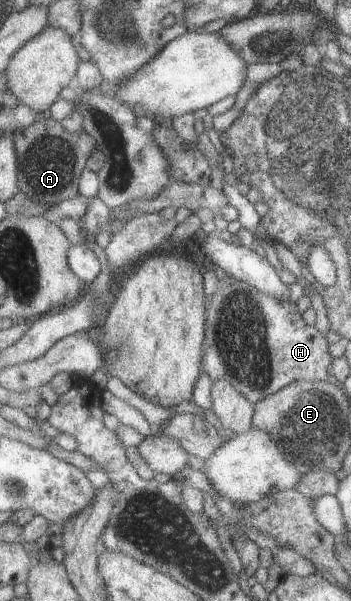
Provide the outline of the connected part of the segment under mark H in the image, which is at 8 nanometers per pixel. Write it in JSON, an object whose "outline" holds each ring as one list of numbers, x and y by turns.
{"outline":[[217,269,219,289,208,299,209,319,207,319,203,370,213,383,223,381,224,377,243,392,255,404,267,399,286,385,297,380,319,381,330,378,328,369,332,357,328,353,328,344,325,336,315,327,305,325,303,313,291,301,283,301,281,297,269,297,269,293,256,290,255,287,229,275,225,270]]}

